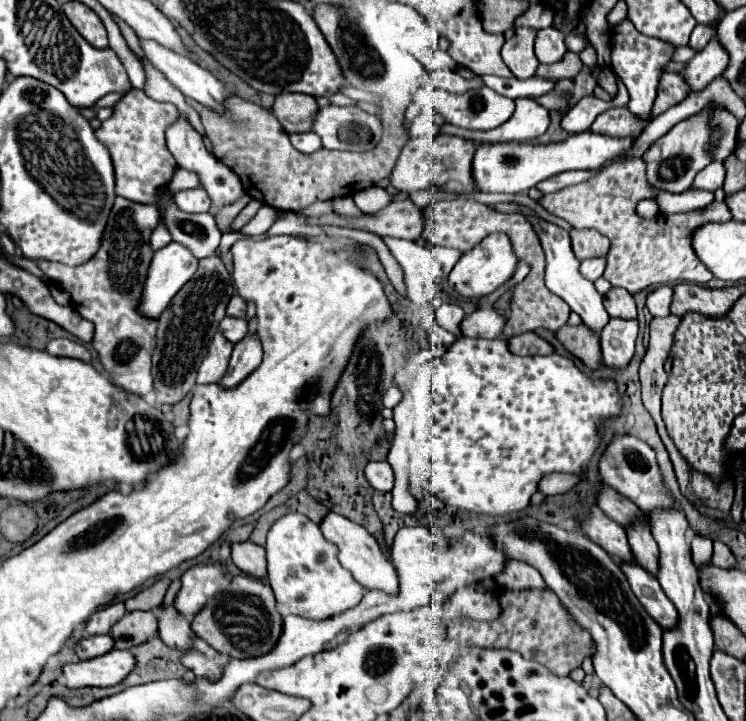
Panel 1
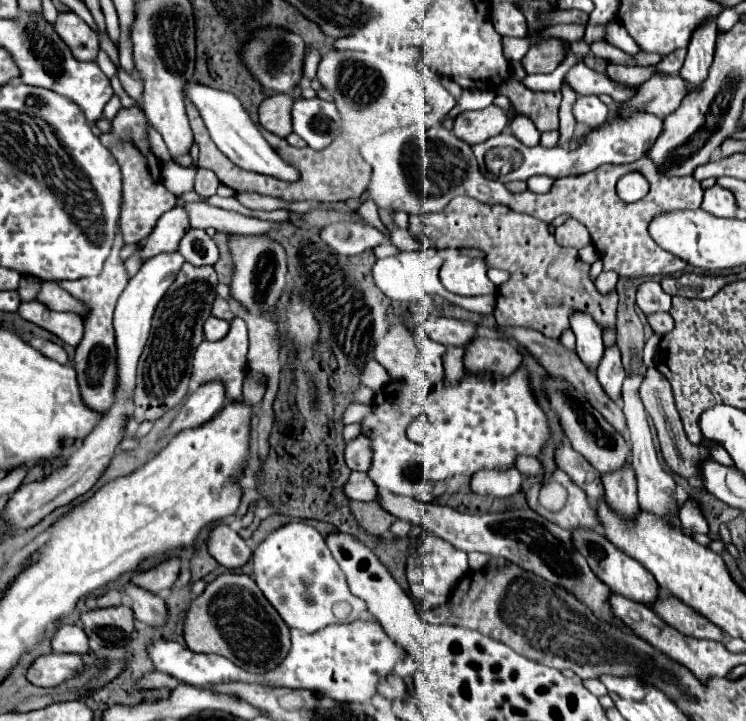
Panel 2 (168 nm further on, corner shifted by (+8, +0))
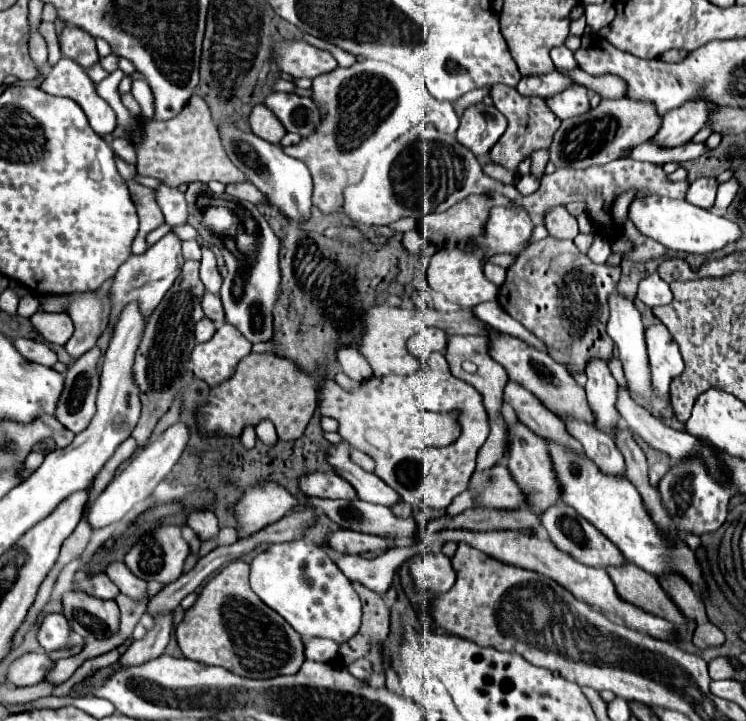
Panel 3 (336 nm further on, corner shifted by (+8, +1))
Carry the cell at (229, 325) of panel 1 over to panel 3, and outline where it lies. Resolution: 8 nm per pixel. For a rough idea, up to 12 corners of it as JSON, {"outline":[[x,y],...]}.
{"outline":[[202,318],[196,324],[196,340],[208,342],[216,334],[212,320]]}

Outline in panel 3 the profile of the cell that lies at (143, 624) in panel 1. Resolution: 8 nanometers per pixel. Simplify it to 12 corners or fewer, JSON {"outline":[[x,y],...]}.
{"outline":[[66,592],[62,614],[84,640],[120,630],[114,600]]}

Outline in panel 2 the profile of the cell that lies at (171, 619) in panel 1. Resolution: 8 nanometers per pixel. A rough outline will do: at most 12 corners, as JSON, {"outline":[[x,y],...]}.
{"outline":[[128,583],[134,617],[160,627],[166,621],[162,597]]}

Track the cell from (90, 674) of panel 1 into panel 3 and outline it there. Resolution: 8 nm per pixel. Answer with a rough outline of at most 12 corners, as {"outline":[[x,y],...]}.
{"outline":[[24,654],[8,670],[10,686],[32,686],[54,668],[48,654]]}

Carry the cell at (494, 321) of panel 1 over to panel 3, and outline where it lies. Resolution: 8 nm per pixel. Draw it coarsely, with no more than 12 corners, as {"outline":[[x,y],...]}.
{"outline":[[430,326],[408,340],[408,350],[424,360],[446,352],[448,334]]}

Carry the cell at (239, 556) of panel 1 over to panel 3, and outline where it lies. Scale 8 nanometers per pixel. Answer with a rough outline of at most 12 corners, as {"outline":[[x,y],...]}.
{"outline":[[192,512],[188,526],[200,542],[220,532],[214,512]]}

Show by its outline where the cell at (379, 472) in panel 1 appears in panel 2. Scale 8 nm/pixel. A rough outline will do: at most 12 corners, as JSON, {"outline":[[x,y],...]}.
{"outline":[[354,471],[344,485],[352,501],[376,501],[368,473]]}

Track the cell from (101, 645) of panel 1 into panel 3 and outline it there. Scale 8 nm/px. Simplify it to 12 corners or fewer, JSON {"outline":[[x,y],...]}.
{"outline":[[48,614],[38,640],[46,652],[68,648],[72,628],[64,614]]}

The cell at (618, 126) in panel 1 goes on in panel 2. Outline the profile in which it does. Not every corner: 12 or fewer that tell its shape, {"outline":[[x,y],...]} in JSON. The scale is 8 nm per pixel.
{"outline":[[596,95],[576,99],[576,121],[594,129],[606,121],[608,107]]}

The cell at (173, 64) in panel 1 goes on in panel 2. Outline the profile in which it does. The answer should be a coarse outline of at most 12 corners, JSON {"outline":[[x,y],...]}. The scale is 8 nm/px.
{"outline":[[190,81],[216,147],[240,169],[300,179],[240,101]]}

